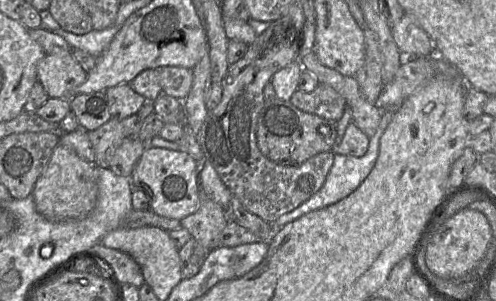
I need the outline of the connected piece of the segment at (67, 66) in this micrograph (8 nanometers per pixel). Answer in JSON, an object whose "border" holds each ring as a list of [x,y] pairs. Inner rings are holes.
{"border":[[[70,52],[45,54],[37,64],[37,78],[49,98],[70,99],[87,73]]]}

